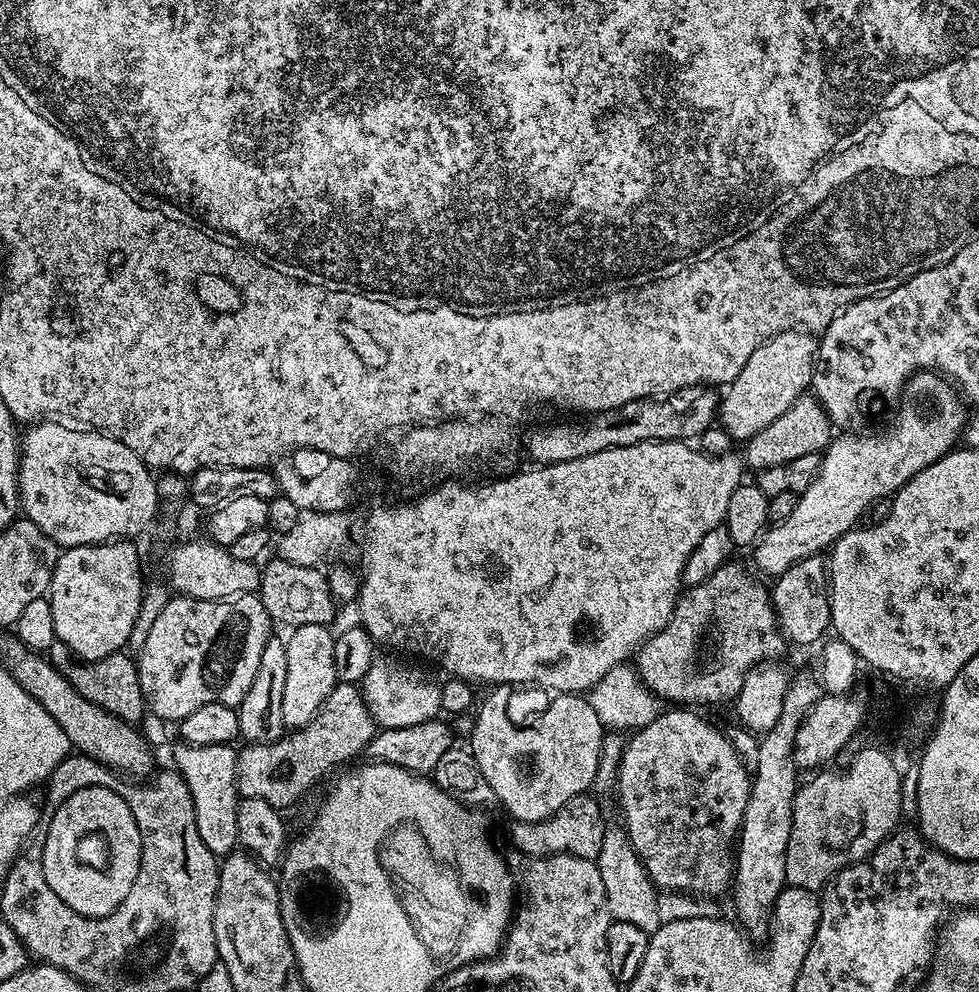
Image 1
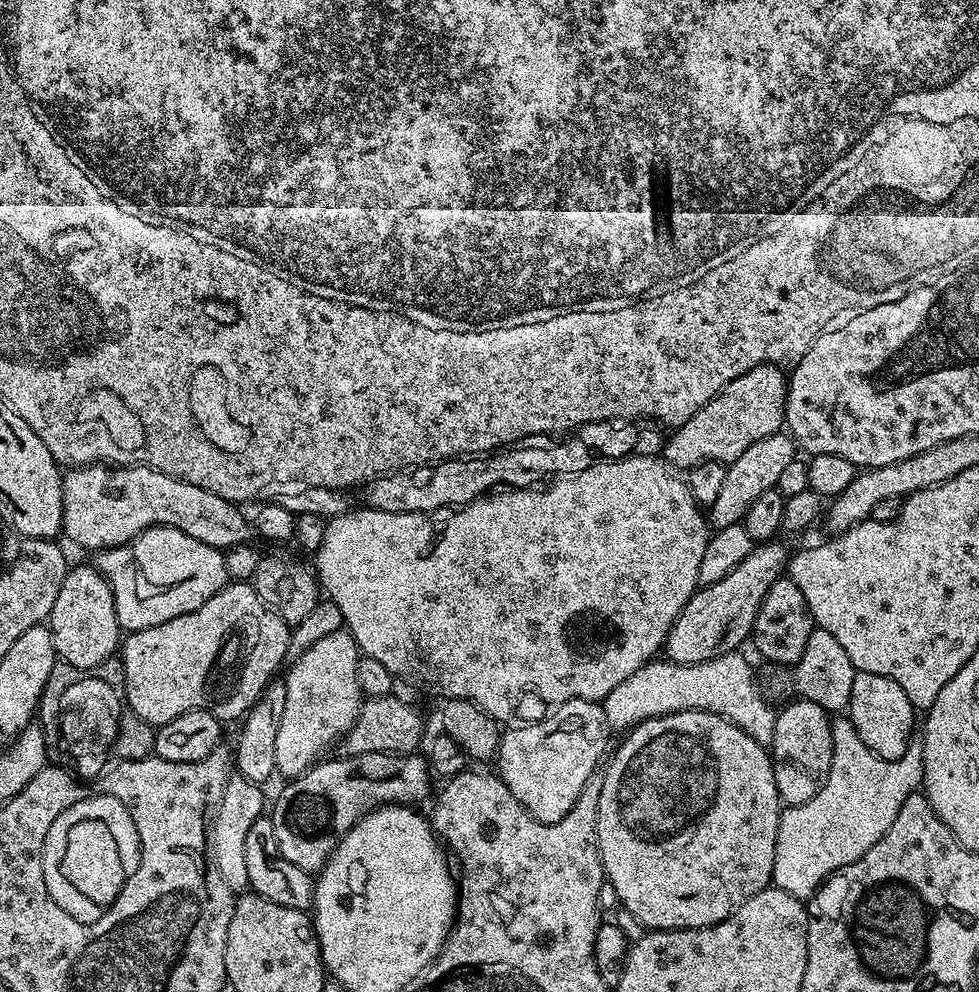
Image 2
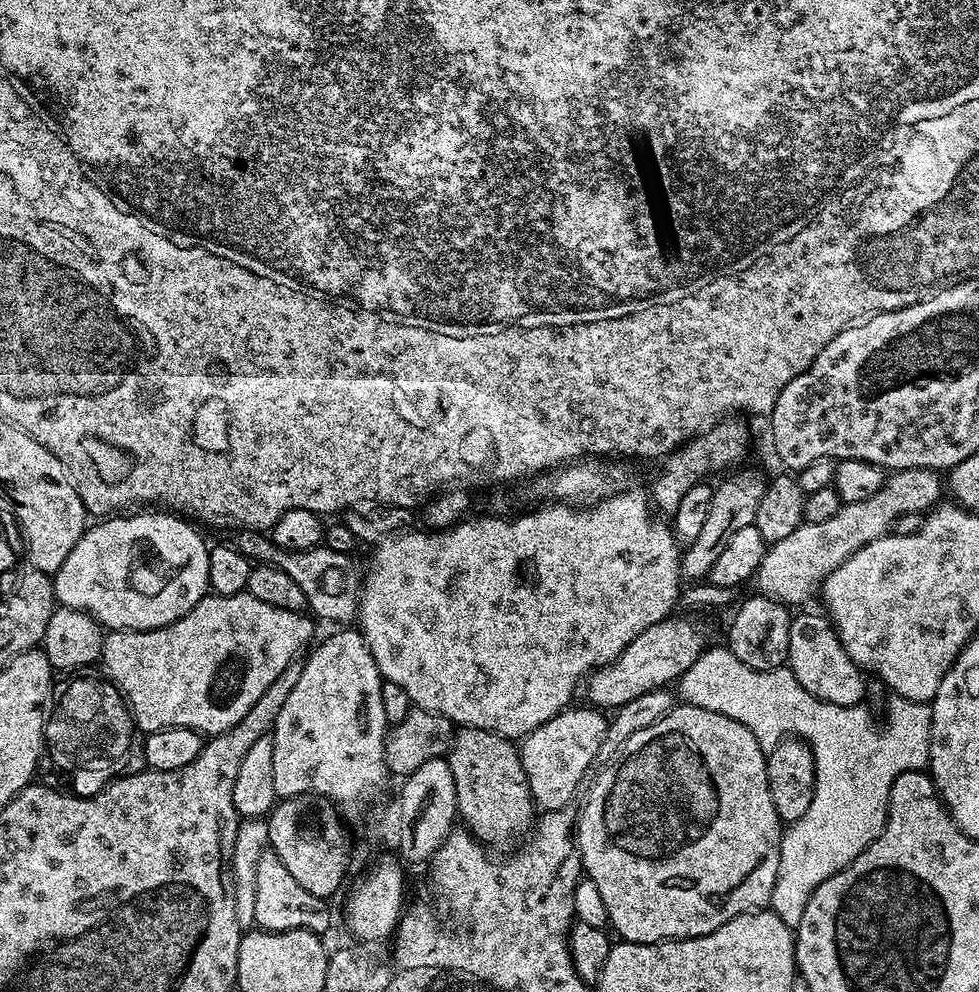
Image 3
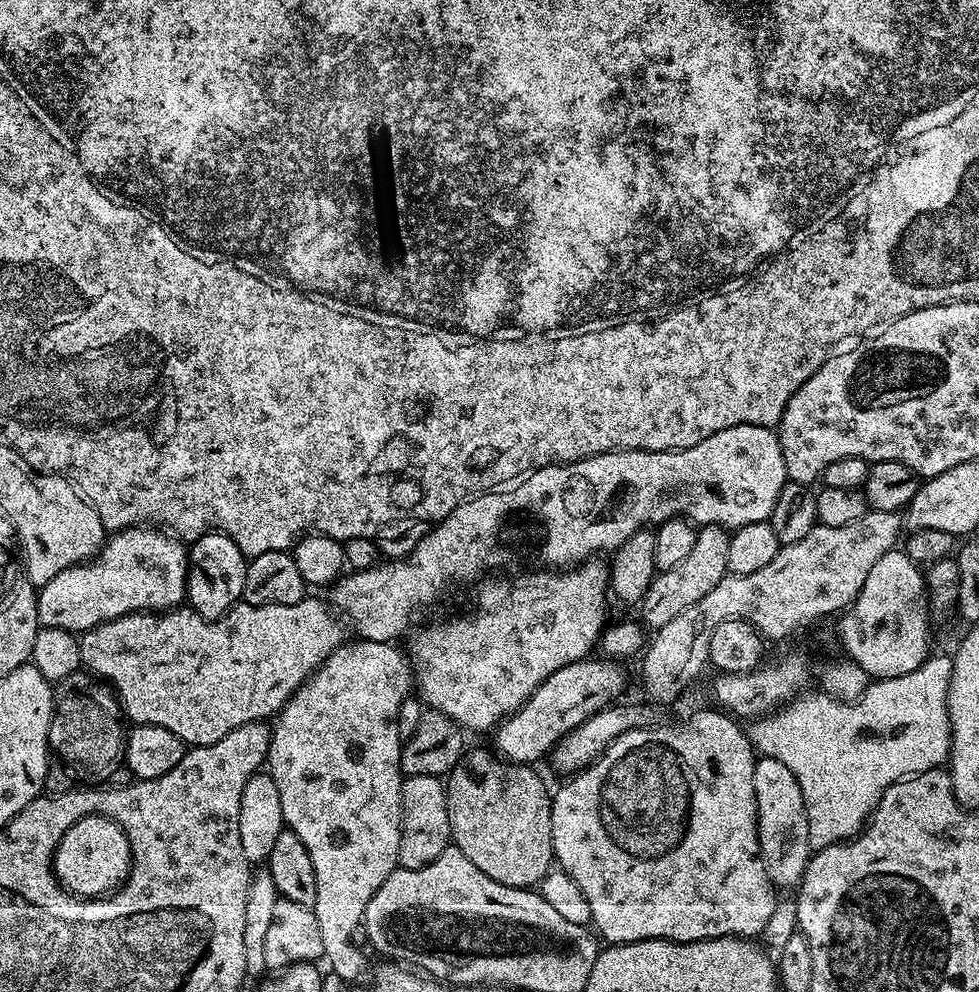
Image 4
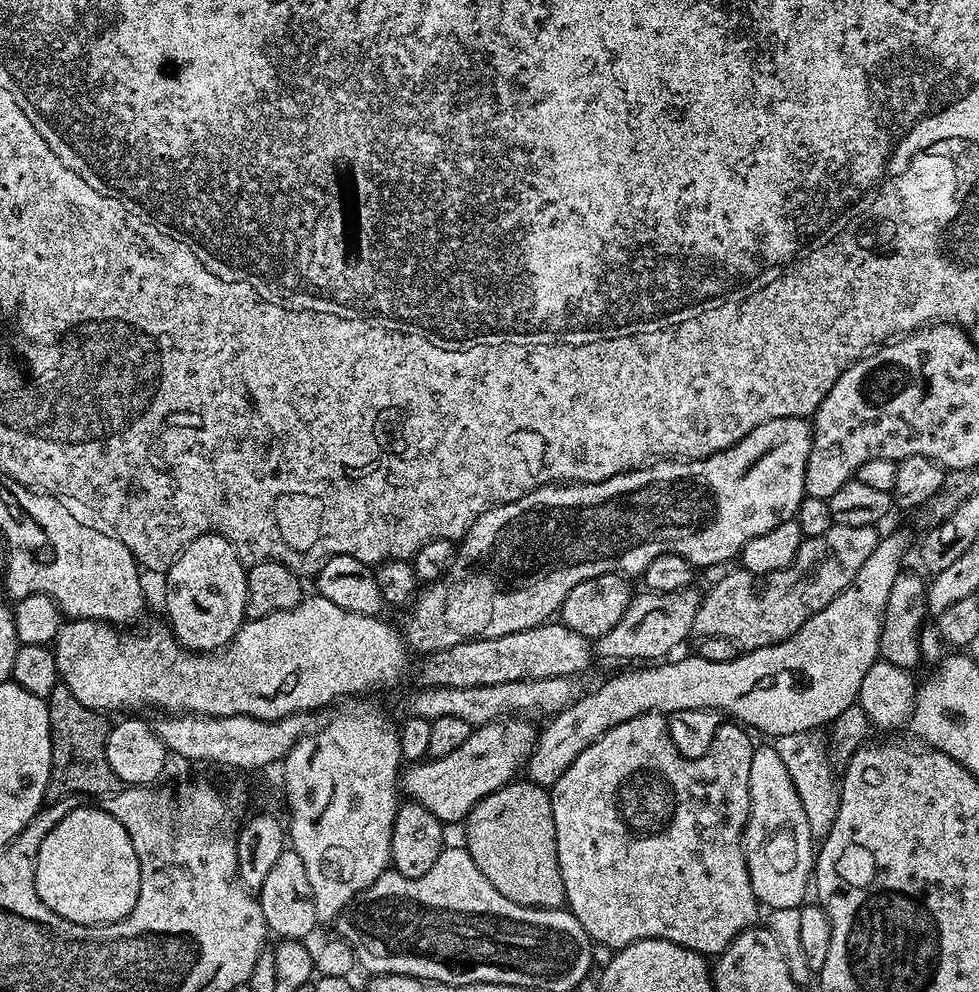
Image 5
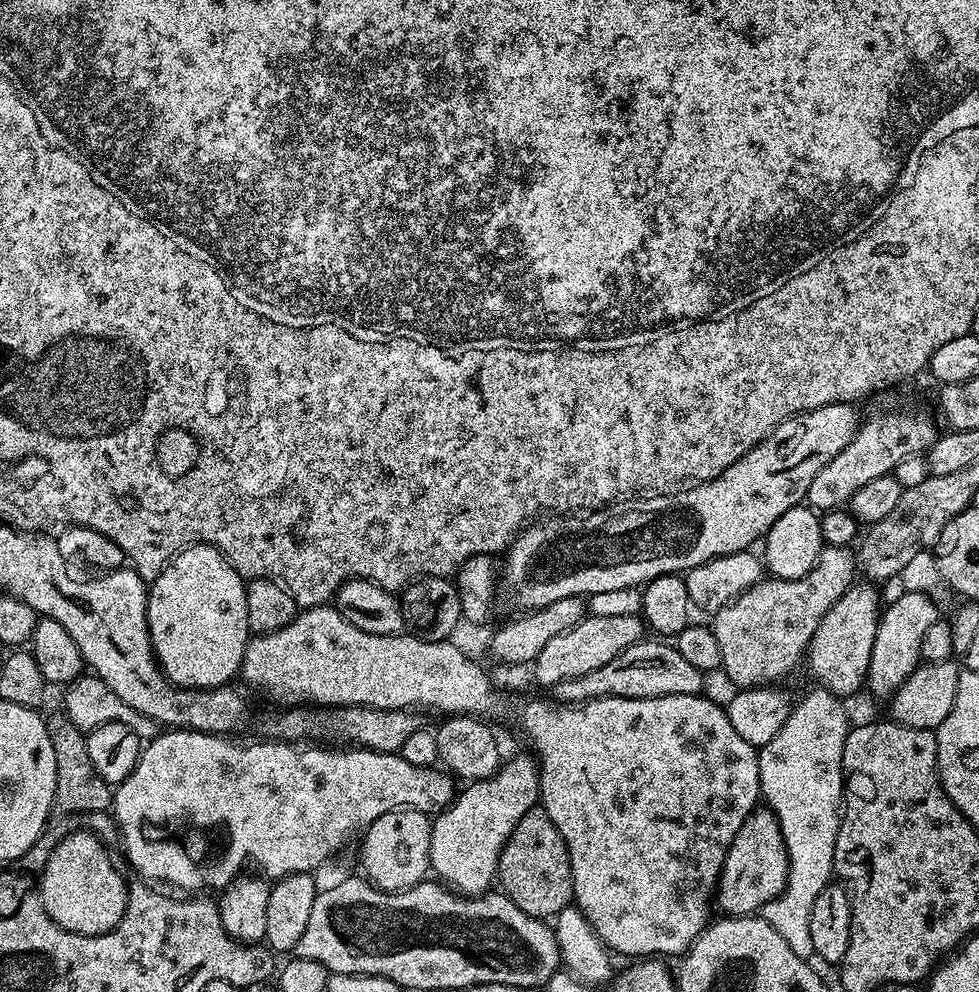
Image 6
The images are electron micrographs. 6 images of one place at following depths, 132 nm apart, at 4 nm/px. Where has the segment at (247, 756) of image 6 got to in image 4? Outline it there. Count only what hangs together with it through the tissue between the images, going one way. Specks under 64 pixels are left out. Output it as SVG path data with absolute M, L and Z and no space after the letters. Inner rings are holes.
M585 658L554 670L546 682L536 688L534 694L513 716L501 720L495 729L495 751L503 759L514 764L535 765L549 755L558 741L570 730L574 730L586 718L598 714L608 705L617 703L624 692L624 672L619 663L607 658Z

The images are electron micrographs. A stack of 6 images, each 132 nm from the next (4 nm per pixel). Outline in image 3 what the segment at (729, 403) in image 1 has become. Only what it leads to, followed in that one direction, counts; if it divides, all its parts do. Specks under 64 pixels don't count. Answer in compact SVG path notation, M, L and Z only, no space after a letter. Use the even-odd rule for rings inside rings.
M725 418L715 424L707 432L692 437L687 444L663 457L664 469L660 477L652 484L650 500L657 513L671 514L678 510L678 502L682 502L682 494L690 490L690 486L701 483L711 472L724 468L727 464L736 464L748 452L748 428L740 418Z

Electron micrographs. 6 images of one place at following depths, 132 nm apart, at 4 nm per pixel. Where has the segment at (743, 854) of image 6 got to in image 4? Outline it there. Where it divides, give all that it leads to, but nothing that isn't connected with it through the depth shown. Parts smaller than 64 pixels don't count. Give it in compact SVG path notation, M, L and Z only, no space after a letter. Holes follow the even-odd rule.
M769 756L757 759L754 766L754 798L756 799L756 829L760 843L760 859L777 889L795 889L813 851L810 846L806 806L802 802L802 786L782 762Z

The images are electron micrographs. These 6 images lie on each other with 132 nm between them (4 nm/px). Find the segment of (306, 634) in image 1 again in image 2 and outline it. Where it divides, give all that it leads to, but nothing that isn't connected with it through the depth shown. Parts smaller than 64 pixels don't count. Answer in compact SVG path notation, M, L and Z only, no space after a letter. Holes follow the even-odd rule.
M341 630L334 634L326 634L326 638L318 638L318 642L314 642L305 652L297 659L291 661L288 676L283 677L284 685L286 686L286 707L282 709L282 722L278 726L278 739L274 742L274 758L276 759L277 773L284 778L295 778L301 776L306 769L312 767L325 755L324 752L332 743L343 741L344 735L356 725L356 719L360 716L360 709L362 707L362 693L358 684L358 662L360 661L362 653L360 648L356 645L356 639L349 634L347 630Z

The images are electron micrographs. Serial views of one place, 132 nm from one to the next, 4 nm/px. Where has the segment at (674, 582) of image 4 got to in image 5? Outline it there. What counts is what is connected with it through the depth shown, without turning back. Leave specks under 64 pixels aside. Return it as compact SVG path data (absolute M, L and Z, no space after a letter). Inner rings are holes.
M689 586L677 592L649 592L633 595L626 614L606 635L598 641L598 652L612 660L640 660L636 662L656 662L667 652L672 652L687 636L693 635L692 623L700 609L701 593Z

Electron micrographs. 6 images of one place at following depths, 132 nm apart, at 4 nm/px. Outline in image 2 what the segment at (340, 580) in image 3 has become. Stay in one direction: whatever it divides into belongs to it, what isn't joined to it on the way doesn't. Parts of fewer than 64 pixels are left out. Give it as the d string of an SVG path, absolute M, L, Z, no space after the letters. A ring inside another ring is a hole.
M86 464L65 471L62 479L62 532L80 548L119 548L121 544L131 544L146 529L161 526L177 528L182 534L221 550L249 543L254 536L249 517L247 520L233 501L202 490L202 486L176 480L156 468Z

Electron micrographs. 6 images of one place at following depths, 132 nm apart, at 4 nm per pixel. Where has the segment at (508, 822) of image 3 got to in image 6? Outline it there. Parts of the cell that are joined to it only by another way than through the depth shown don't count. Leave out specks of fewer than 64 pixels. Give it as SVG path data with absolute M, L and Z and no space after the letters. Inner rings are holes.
M542 810L528 812L517 822L502 850L496 874L503 895L531 916L555 918L573 903L572 871L566 842Z

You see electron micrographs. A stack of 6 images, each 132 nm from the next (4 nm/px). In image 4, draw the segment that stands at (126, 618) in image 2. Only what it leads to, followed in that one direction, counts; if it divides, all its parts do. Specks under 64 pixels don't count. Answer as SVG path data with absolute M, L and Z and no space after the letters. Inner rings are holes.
M152 526L123 528L121 532L111 533L91 560L62 570L62 574L54 574L50 582L39 585L36 593L38 618L41 628L61 628L73 634L83 634L94 626L129 616L132 612L159 614L171 610L185 603L187 591L188 552L179 539Z

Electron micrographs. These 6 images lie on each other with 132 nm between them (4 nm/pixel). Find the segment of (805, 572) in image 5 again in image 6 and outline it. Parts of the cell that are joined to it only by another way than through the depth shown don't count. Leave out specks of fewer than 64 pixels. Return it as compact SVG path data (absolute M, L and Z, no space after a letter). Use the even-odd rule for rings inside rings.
M830 544L821 550L818 562L810 570L810 574L797 580L762 578L757 584L752 585L750 590L746 590L741 596L719 608L711 617L710 627L714 638L718 638L718 647L722 649L723 675L728 675L733 689L775 685L799 660L801 663L805 659L809 642L814 638L814 630L818 630L830 606L834 606L834 602L838 602L842 594L846 594L846 590L853 587L857 576L857 557L853 549L839 548Z

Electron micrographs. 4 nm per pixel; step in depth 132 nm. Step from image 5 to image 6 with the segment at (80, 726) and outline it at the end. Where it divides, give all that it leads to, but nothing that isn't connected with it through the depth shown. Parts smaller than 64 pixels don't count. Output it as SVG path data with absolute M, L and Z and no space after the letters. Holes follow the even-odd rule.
M57 712L45 719L47 733L50 734L55 760L55 809L63 814L87 814L106 812L112 807L114 795L111 785L93 768L90 762L87 737L80 728L70 722L68 716Z

